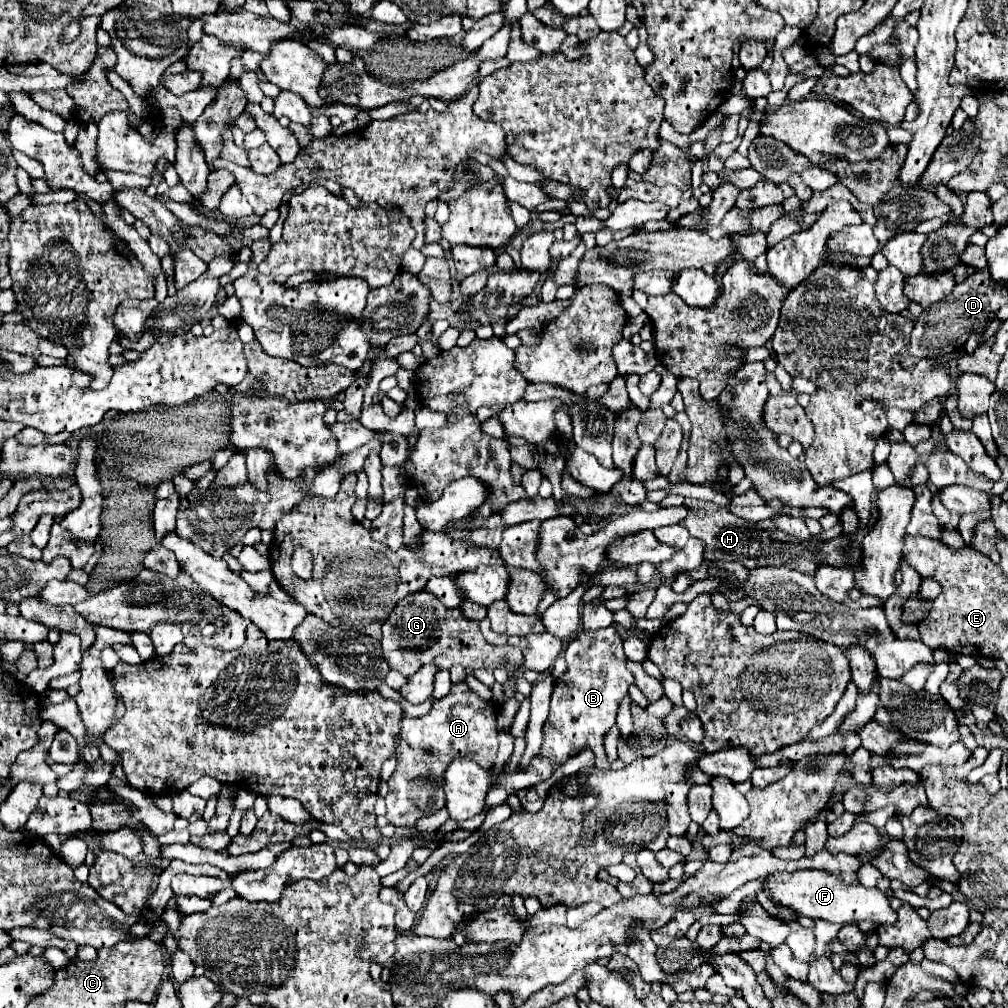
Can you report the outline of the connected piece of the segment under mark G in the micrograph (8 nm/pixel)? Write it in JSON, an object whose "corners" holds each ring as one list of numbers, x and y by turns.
{"corners":[[421,590,413,596,405,596,393,614,383,624,383,654,391,670,401,672,405,678,413,676,421,666,435,664,437,668,451,668,453,664,461,664,463,668,505,668,507,674,517,670,523,664,521,650,505,650,491,646,481,630,477,620,469,620,463,616,459,608,443,606,433,594]]}

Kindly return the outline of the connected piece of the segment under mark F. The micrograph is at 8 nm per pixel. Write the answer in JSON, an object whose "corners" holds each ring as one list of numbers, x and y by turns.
{"corners":[[797,870,793,874,777,872,763,880,763,890,769,894,769,898,793,908,795,912,801,912,809,918,823,918,827,922,847,924,847,922,861,922,871,920,877,924,897,922,897,912,891,908,889,898,879,888,867,888,859,880,853,884,845,884,845,880,825,872,825,870]]}

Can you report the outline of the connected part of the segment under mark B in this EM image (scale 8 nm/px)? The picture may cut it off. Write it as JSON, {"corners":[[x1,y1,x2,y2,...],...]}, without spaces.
{"corners":[[609,626,605,630,581,630,569,642,565,650,567,672,555,682,555,688,553,688,551,712,543,726,541,752,531,760,531,766,527,772,521,772,521,774,503,772,499,776,497,784,487,794,485,810,491,810,497,804,505,802,505,798,513,792,545,782,547,778,553,776,555,766,567,762,575,750,585,746,589,746,596,755,596,766,599,769,604,771,611,769,611,763,605,755,604,736,615,724,617,708,623,696,627,694,629,686,633,684,633,674,625,666,625,654,623,654,621,642,623,638,619,636,615,626]]}

